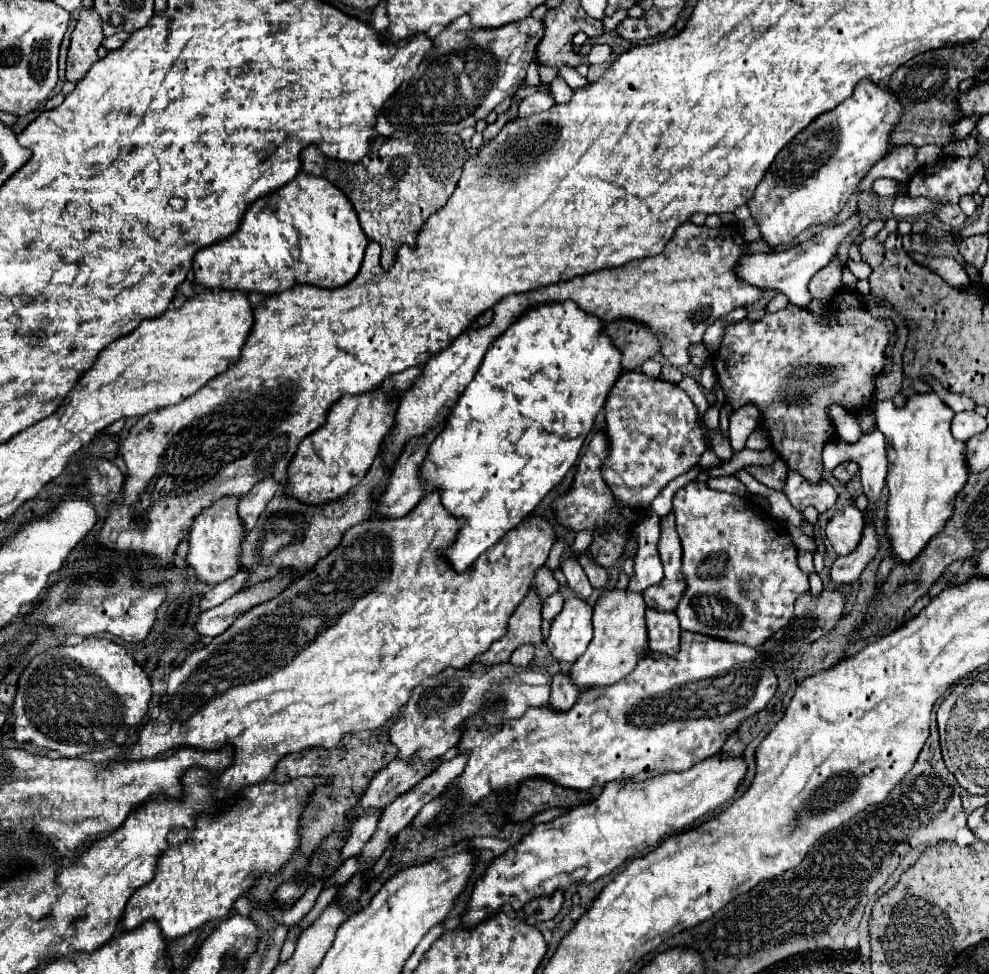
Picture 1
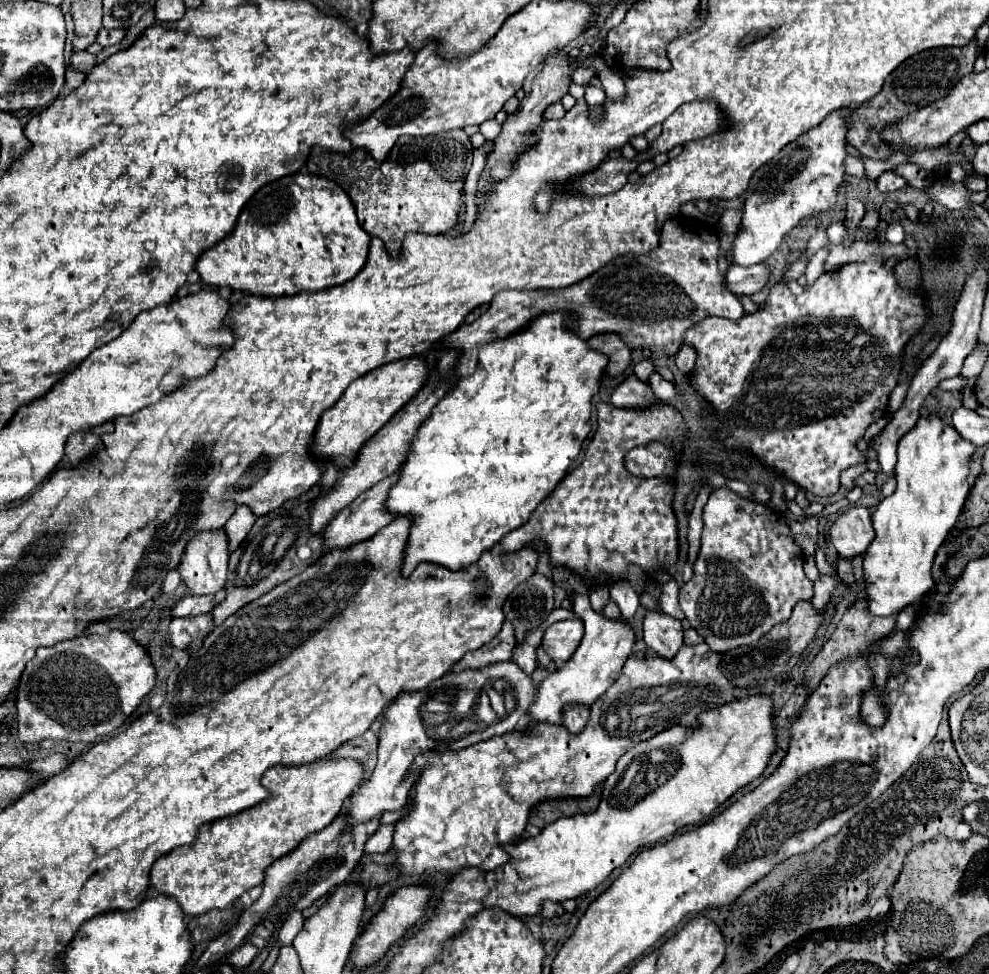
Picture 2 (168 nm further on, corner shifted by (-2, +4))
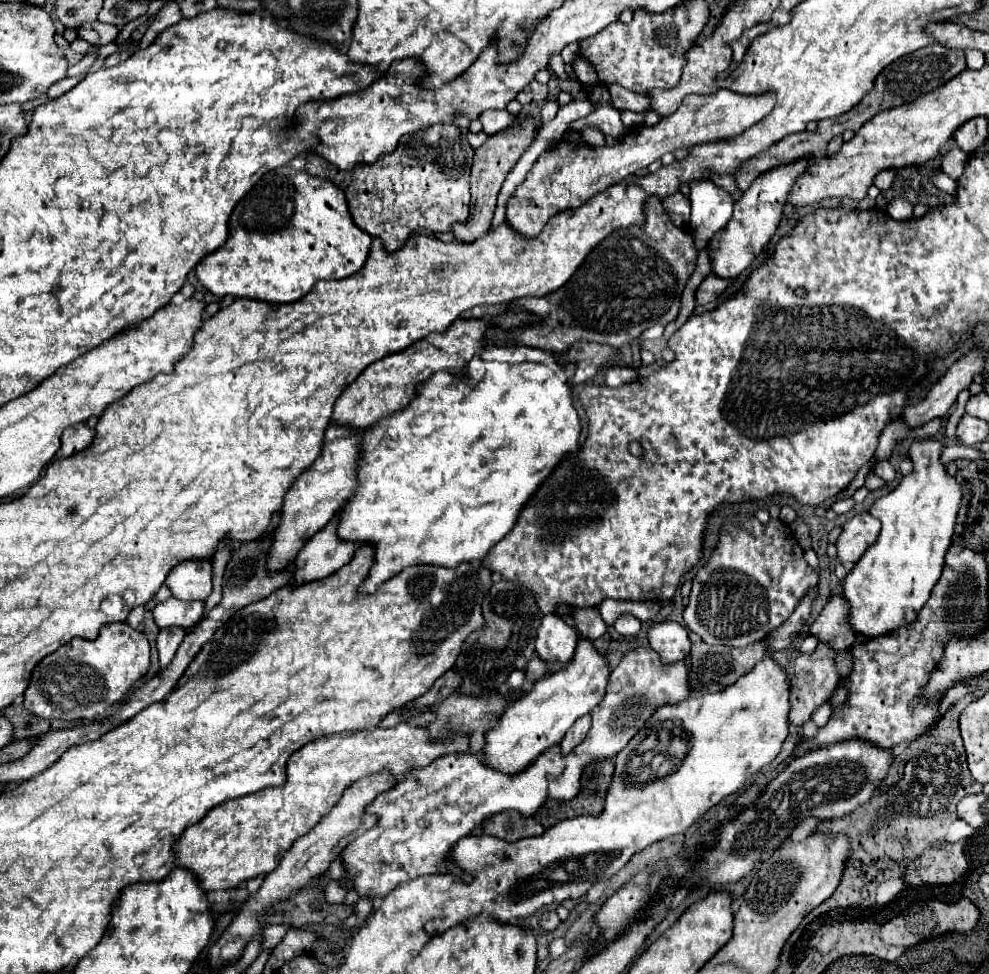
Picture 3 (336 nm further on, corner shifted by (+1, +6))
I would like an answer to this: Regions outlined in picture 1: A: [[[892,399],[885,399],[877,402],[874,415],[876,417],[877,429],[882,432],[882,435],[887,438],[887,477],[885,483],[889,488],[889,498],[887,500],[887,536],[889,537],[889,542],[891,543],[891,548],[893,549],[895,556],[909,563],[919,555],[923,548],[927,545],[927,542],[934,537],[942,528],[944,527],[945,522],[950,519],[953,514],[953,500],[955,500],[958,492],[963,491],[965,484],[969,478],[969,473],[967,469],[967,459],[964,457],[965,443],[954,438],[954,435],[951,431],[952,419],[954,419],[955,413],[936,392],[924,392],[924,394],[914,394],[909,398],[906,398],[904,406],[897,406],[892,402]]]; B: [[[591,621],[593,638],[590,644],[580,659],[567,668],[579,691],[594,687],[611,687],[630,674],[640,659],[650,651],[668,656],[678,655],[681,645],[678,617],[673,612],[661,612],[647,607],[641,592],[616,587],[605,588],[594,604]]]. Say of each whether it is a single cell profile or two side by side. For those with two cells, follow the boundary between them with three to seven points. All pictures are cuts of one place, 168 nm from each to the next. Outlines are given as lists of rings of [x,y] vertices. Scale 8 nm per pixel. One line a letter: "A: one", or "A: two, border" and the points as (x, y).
A: one
B: two, border (647, 607), (644, 610), (644, 616), (646, 637), (650, 650)

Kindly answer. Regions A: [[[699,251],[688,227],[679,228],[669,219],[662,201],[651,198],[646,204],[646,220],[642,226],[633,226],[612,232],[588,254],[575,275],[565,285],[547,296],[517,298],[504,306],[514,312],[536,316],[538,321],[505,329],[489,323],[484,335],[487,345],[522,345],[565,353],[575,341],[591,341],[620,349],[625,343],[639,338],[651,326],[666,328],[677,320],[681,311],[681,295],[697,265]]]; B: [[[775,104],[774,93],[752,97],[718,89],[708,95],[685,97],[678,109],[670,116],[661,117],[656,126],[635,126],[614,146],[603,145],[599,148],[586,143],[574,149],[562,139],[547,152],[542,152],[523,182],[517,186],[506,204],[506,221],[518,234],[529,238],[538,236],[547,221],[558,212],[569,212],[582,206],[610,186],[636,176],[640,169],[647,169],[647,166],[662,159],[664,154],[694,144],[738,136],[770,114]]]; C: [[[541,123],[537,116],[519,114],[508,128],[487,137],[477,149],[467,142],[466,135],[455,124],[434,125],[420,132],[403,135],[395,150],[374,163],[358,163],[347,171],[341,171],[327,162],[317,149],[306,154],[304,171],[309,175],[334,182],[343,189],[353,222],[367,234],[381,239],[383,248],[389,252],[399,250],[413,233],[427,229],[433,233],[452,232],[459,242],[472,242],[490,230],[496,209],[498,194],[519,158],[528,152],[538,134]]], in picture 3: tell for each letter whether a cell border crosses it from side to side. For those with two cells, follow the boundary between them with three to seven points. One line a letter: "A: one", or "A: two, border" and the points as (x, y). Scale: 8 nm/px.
A: one
B: one
C: two, border (474, 149), (469, 165), (469, 214), (464, 221), (455, 224), (451, 228), (452, 231)

